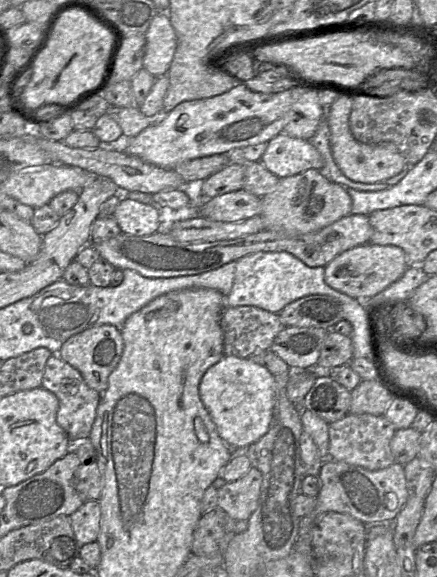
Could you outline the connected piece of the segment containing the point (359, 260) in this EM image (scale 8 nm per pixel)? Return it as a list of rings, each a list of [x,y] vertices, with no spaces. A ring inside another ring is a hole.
[[[366,243],[342,252],[324,266],[324,280],[335,290],[366,301],[398,280],[408,267],[409,262],[402,248]]]

